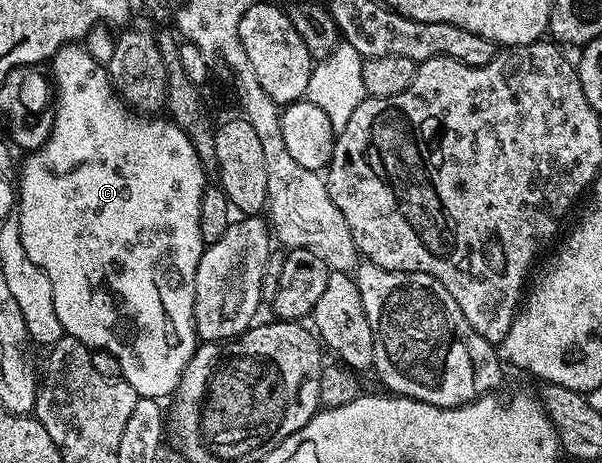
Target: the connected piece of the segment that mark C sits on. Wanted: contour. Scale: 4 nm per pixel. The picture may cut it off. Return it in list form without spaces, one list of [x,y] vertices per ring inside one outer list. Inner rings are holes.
[[[82,44],[62,46],[52,59],[52,82],[56,87],[54,127],[46,143],[27,157],[30,159],[23,164],[22,170],[20,166],[20,187],[16,192],[16,221],[20,240],[32,264],[39,266],[48,276],[48,280],[52,280],[52,300],[56,304],[56,316],[60,316],[63,331],[88,347],[112,352],[112,356],[120,360],[121,378],[132,384],[139,398],[166,400],[178,387],[180,376],[200,342],[199,334],[195,330],[194,301],[197,265],[200,264],[204,249],[200,234],[200,206],[208,179],[196,156],[196,148],[192,148],[192,140],[188,140],[186,133],[169,117],[143,116],[131,110],[115,90],[109,69],[103,63],[101,66],[84,47]]]

